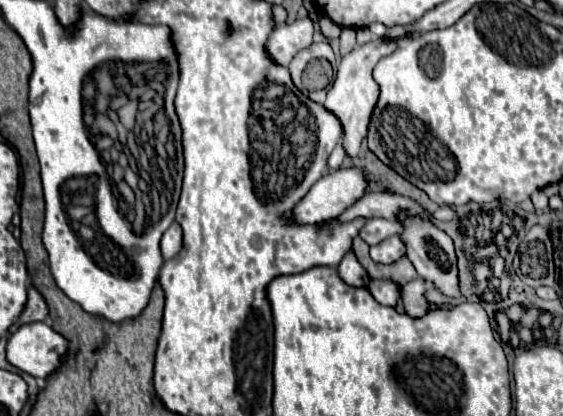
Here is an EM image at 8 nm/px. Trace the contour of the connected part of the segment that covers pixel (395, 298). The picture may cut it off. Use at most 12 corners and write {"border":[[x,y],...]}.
{"border":[[371,279],[369,291],[381,305],[397,305],[401,285],[391,279]]}

